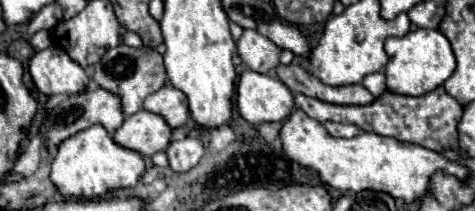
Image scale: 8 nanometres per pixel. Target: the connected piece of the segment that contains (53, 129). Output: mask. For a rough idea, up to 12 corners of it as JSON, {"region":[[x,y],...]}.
{"region":[[104,88],[68,96],[46,120],[50,152],[92,124],[124,122],[120,96]]}

